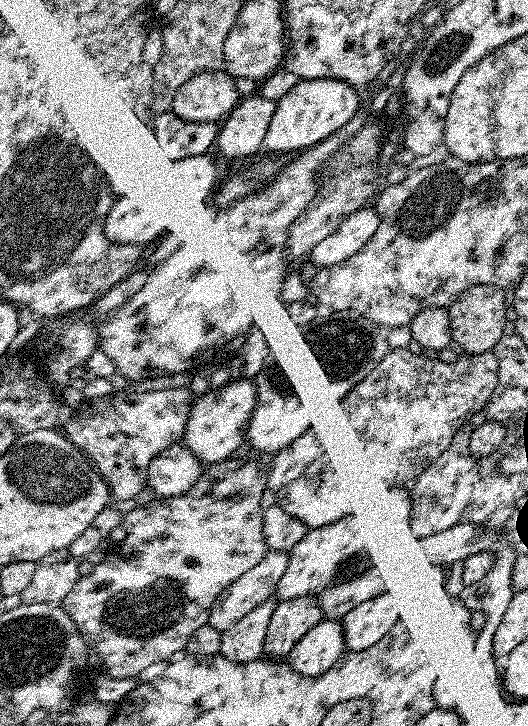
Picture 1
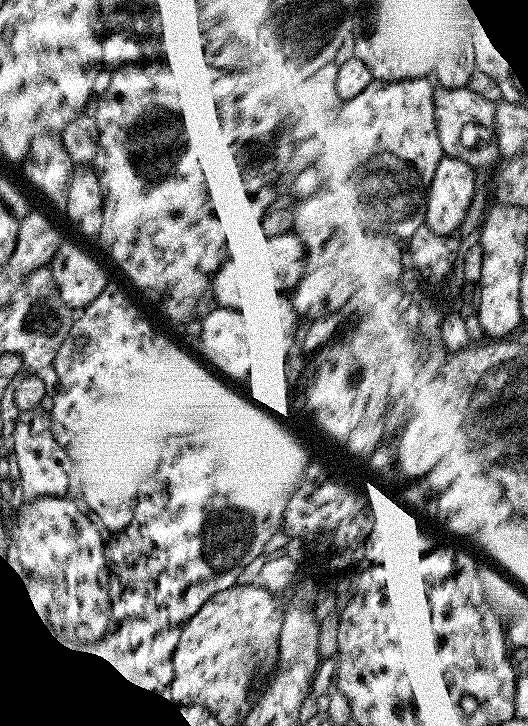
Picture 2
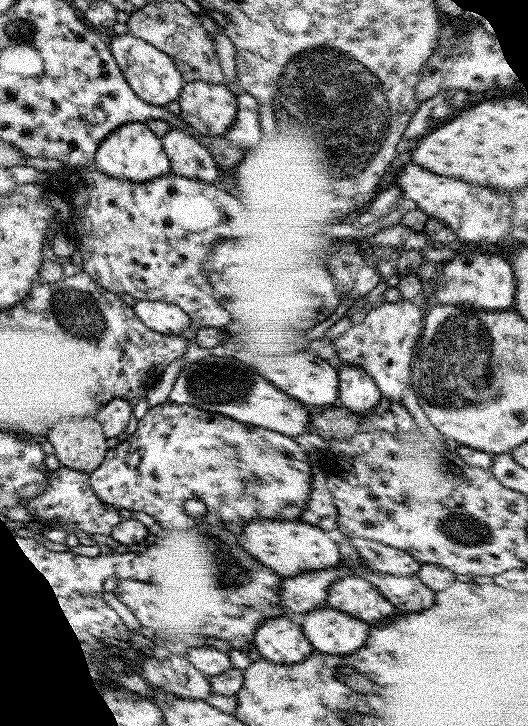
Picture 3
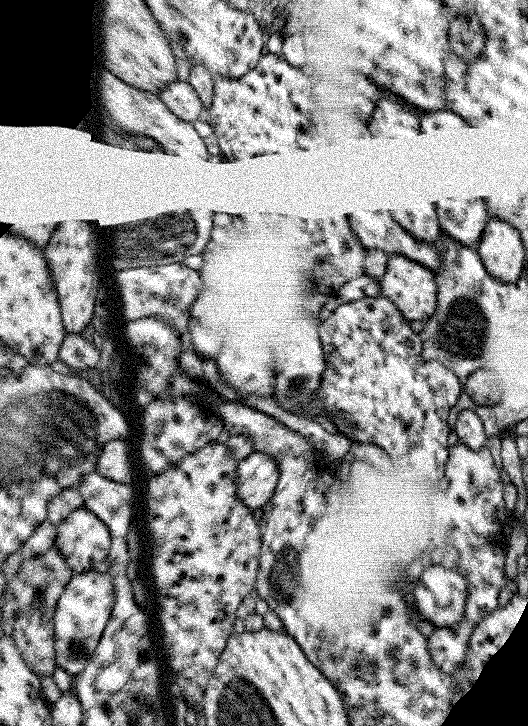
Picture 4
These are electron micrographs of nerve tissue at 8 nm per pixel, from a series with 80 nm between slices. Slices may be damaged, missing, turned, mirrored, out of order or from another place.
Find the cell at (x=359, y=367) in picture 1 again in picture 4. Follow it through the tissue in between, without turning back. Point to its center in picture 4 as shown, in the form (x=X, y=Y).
(x=300, y=362)

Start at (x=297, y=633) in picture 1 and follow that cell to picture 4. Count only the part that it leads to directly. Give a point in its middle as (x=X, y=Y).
(x=395, y=129)

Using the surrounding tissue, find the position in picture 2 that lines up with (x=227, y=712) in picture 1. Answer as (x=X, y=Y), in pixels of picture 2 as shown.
(x=8, y=81)

